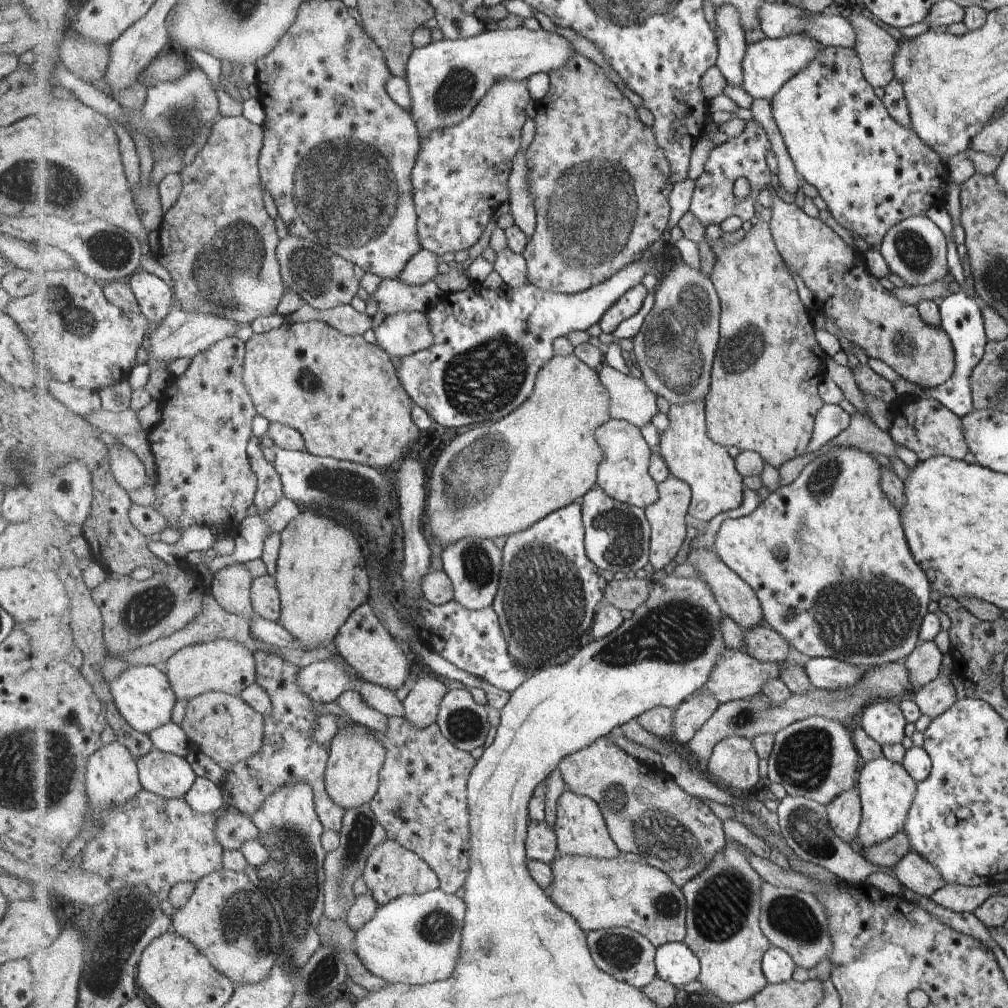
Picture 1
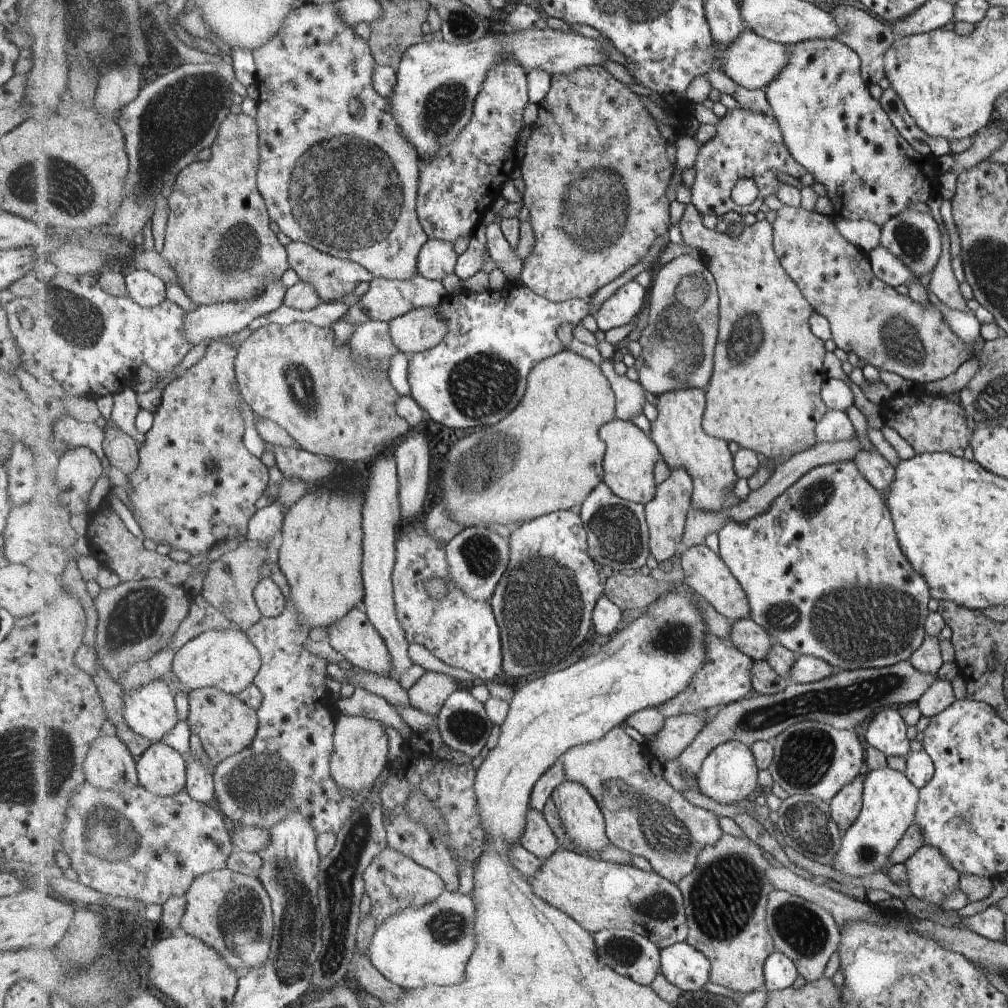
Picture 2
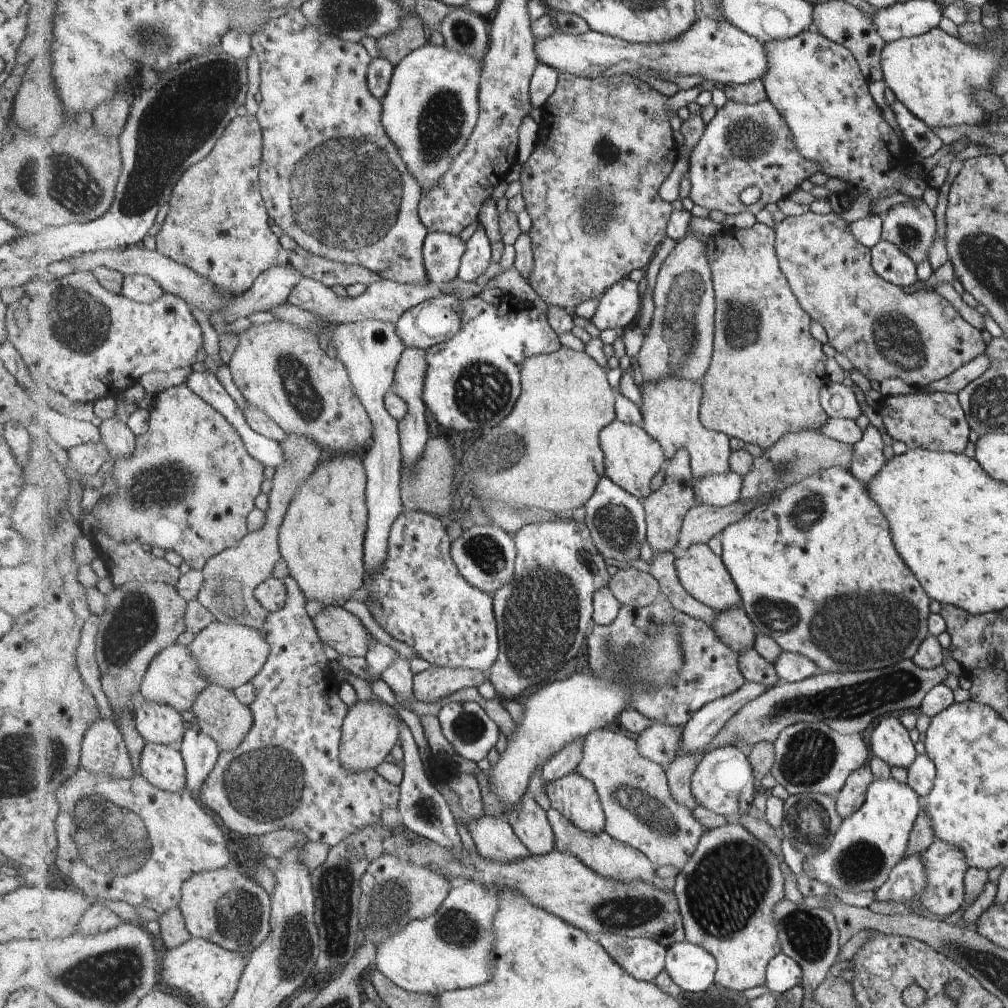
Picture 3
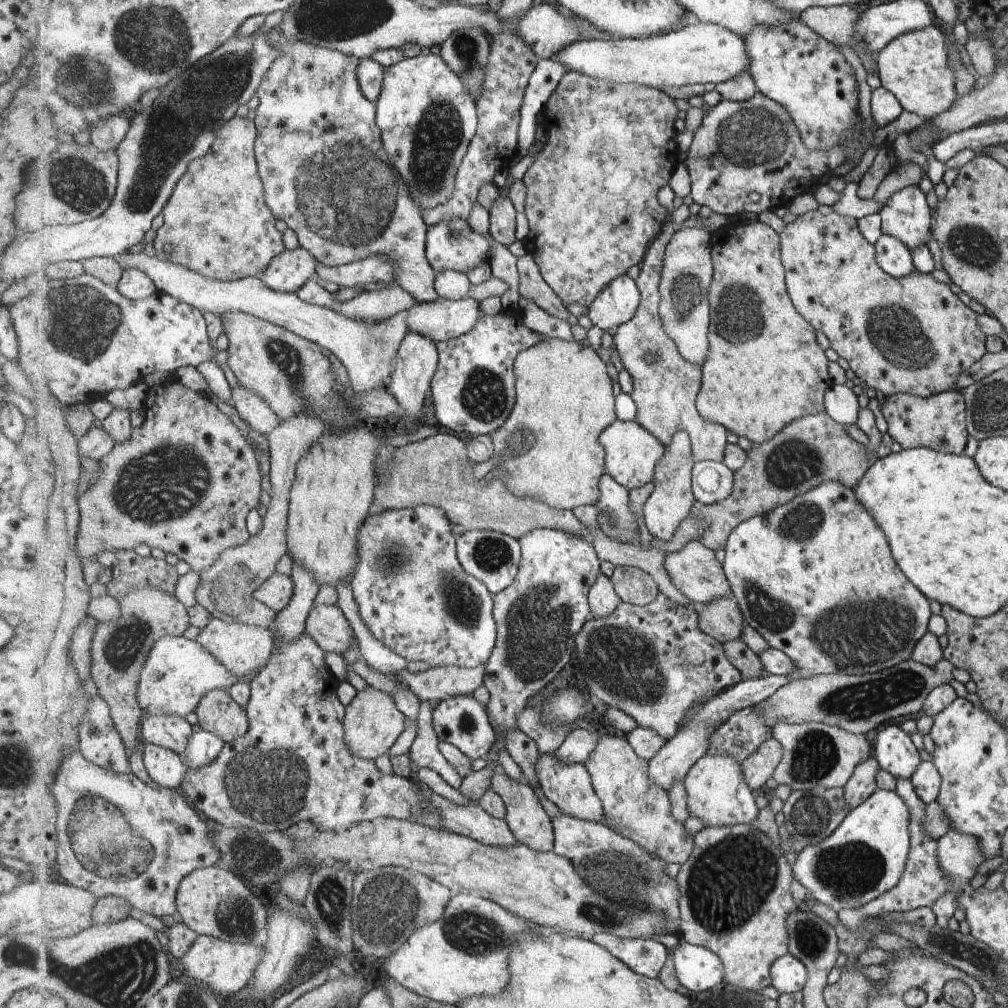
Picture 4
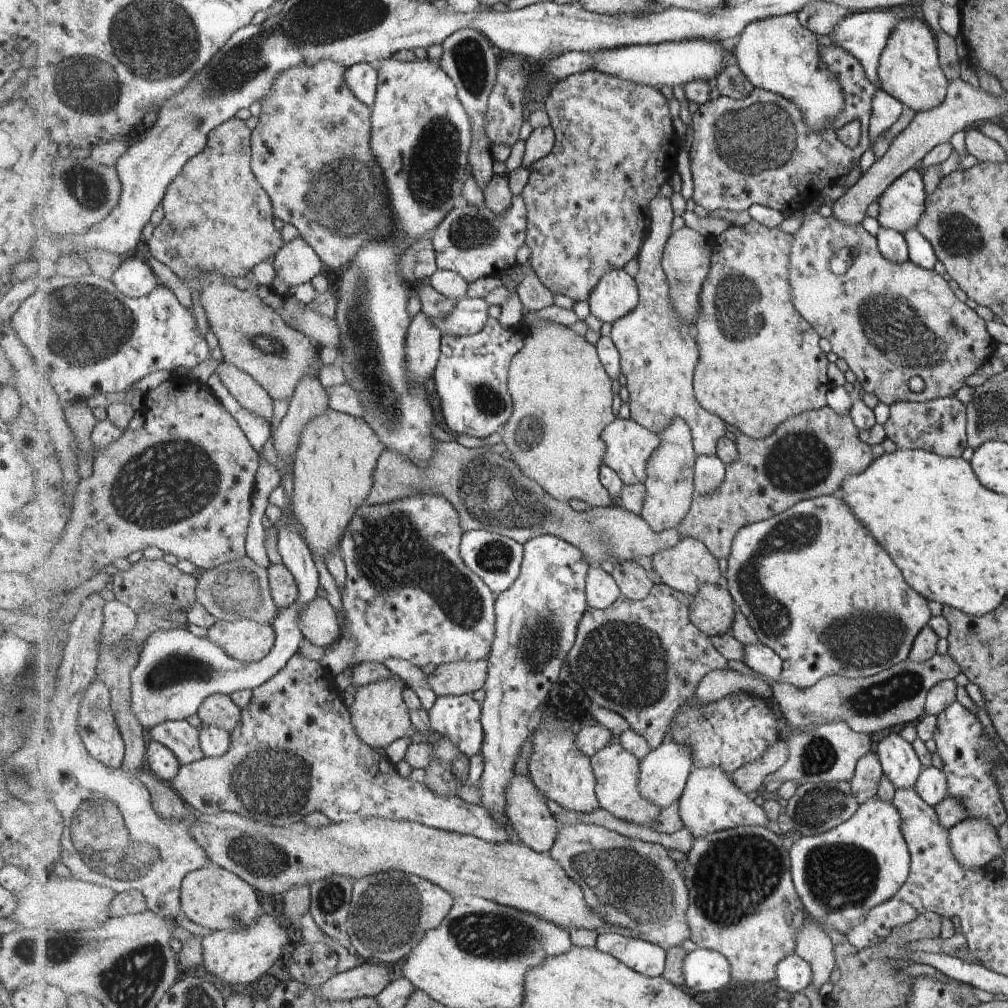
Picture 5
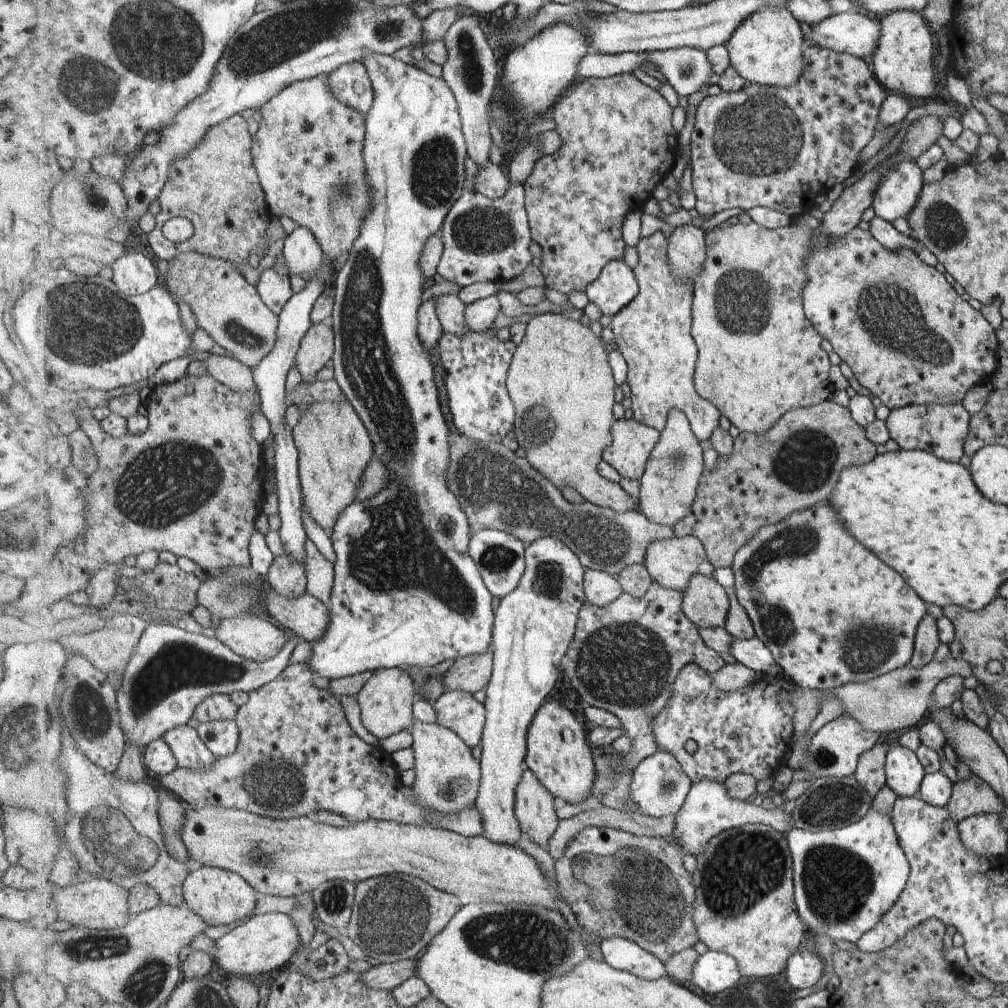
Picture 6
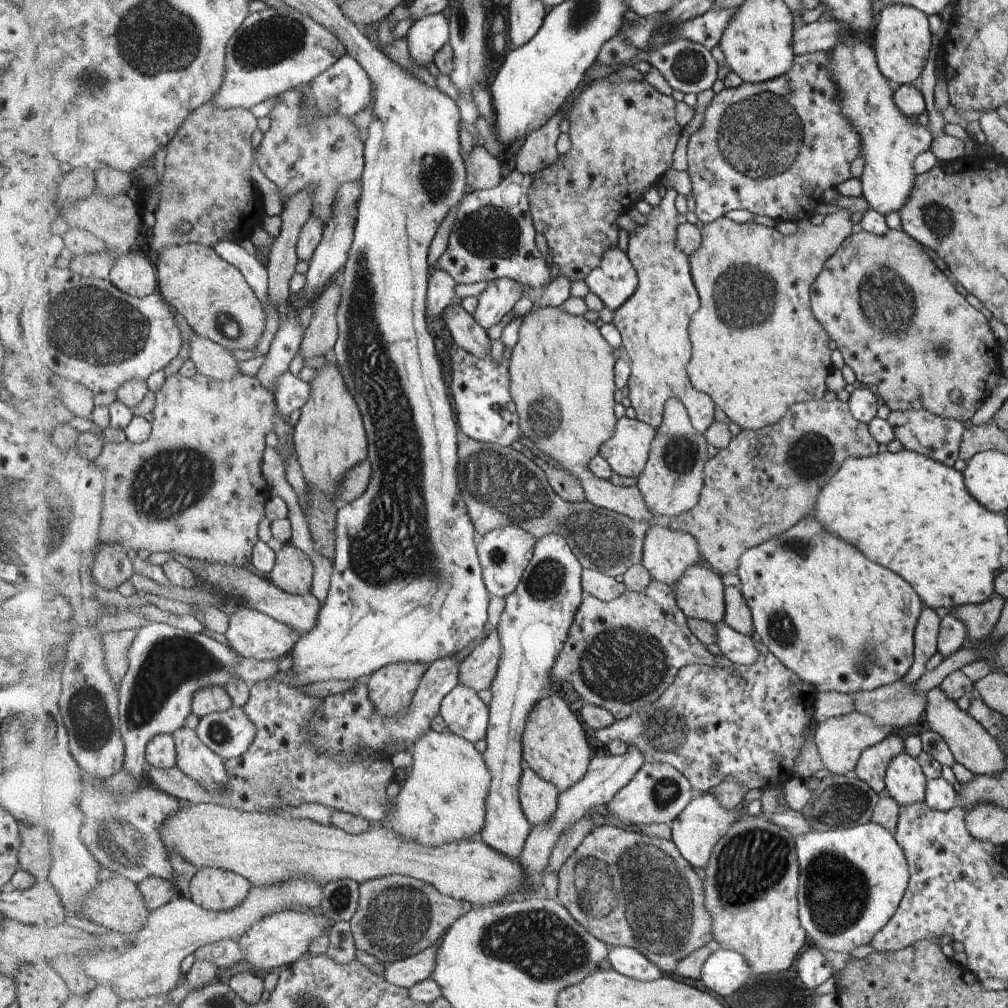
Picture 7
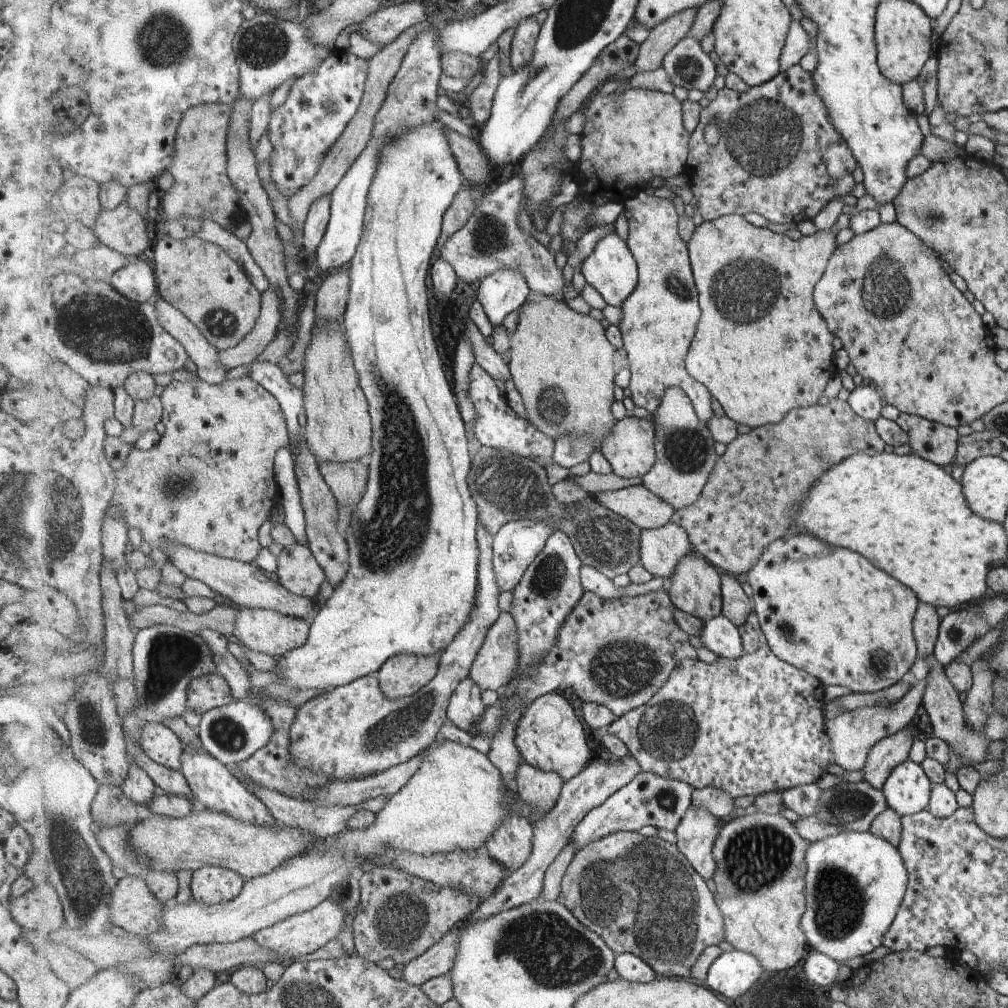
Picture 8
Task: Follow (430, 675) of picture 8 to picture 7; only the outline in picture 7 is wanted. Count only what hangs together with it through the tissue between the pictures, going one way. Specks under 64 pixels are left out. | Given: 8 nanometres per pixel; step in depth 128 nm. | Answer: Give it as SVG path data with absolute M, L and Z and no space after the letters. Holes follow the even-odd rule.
M391 663L381 668L381 670L375 671L371 676L361 676L359 680L323 680L323 682L317 681L313 684L306 684L298 688L301 692L305 692L307 696L323 700L329 695L343 693L353 688L357 683L368 683L369 698L373 700L377 712L383 714L385 718L391 718L391 716L397 716L399 712L403 712L403 710L407 710L407 708L411 706L417 689L423 680L423 676L425 676L425 672L429 670L429 667L429 664L421 663Z

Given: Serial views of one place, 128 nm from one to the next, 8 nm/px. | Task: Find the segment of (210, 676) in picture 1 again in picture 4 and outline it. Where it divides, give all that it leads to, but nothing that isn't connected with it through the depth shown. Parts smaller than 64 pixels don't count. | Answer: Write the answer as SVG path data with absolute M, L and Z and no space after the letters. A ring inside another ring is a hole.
M218 616L211 620L207 628L201 630L196 640L199 640L199 644L203 644L213 656L217 656L217 660L221 660L221 664L225 664L239 678L247 678L255 670L266 666L272 658L276 642L275 634L270 628L229 623L219 619Z

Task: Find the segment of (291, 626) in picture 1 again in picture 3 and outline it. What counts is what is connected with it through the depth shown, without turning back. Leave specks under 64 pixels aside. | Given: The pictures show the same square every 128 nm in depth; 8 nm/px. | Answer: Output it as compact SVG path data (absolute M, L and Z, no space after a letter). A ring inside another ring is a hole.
M335 453L317 466L294 496L280 528L280 550L289 574L300 584L307 600L341 607L364 587L368 575L364 562L367 491L363 453Z

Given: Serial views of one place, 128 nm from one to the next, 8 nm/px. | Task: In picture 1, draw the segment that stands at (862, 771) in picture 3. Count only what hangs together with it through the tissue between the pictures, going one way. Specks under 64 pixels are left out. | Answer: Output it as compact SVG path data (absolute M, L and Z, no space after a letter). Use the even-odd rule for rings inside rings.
M858 788L841 794L827 806L827 821L834 823L836 834L847 843L856 840L862 824L862 801Z

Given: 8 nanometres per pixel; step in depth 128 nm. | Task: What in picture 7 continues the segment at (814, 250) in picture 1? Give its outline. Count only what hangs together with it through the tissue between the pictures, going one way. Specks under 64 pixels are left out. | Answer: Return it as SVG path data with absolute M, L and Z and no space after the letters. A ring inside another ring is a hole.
M888 229L885 234L877 236L867 231L860 231L852 234L841 248L829 260L826 260L824 271L817 277L812 286L812 310L821 323L821 326L829 332L831 340L836 343L838 350L842 353L844 362L854 371L856 378L862 386L876 386L876 394L881 396L883 404L886 404L891 411L927 410L935 416L941 418L959 420L965 422L969 420L979 409L979 404L983 405L983 390L989 394L991 390L995 392L995 380L997 380L997 354L999 346L993 336L993 332L987 326L987 318L977 312L973 306L965 302L963 295L957 294L951 282L945 278L943 271L937 270L931 262L932 254L925 250L912 237L907 236L903 230ZM957 390L959 392L959 402L953 402L949 394Z

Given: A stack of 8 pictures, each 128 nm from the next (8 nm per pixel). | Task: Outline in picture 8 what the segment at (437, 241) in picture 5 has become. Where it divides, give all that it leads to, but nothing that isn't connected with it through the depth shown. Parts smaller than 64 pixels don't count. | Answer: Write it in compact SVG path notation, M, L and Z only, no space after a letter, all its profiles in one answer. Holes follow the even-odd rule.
M520 174L499 184L495 189L487 189L469 222L445 242L438 256L447 260L455 268L459 280L467 284L482 282L487 276L505 268L517 268L537 293L557 295L567 301L575 300L581 296L581 290L577 291L571 280L567 283L563 279L563 268L555 264L557 252L543 246L531 234L519 228L519 212L525 198L523 190L525 182L521 180Z

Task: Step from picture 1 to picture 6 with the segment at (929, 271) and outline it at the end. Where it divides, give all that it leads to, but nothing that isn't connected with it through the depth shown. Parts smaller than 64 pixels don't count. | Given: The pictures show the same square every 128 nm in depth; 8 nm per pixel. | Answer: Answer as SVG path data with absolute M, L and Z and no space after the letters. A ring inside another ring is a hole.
M899 150L881 160L883 176L875 192L875 216L892 223L913 211L921 191L921 169L913 160L901 160ZM893 160L893 162L891 162Z

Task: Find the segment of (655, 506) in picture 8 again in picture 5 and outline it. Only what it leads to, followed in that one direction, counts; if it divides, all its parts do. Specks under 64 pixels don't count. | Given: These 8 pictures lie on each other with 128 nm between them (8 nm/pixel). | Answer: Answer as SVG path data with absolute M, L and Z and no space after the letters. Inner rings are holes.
M549 321L529 328L525 337L525 346L515 355L510 368L513 414L500 432L506 450L512 453L523 474L537 480L553 498L563 502L577 498L592 507L613 507L619 498L611 496L600 478L600 472L608 452L608 444L602 438L603 431L617 420L613 410L615 396L612 378L599 358L596 344L587 342L571 326Z

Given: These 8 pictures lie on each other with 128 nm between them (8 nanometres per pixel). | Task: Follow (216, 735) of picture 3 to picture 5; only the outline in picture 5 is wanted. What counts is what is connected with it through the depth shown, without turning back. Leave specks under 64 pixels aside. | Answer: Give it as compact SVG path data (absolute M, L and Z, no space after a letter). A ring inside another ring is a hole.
M215 693L200 706L198 718L204 727L214 724L232 733L241 722L242 708L235 704L232 695Z

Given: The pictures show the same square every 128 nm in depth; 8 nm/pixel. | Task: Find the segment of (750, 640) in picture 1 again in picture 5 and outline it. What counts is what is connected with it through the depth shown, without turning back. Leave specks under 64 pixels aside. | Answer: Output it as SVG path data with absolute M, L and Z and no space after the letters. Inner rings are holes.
M705 584L691 597L689 610L693 624L710 636L725 634L734 628L737 604L726 585Z

